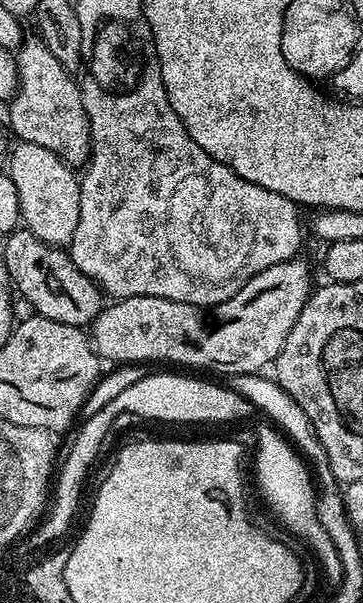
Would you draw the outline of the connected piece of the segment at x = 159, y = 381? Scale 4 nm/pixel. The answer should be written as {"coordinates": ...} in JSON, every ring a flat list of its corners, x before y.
{"coordinates":[[151,372,144,379,138,380,137,383,131,384,130,388,126,388,124,392,120,392,114,400,110,400,104,408,93,415,85,417,79,423,78,429,75,431,76,439,72,442,72,447,68,450,68,459,62,462,59,471,63,472,64,478,76,478,76,474,80,474,80,470,85,470,84,466,89,470,93,469,95,458,99,456,100,449,104,446,104,441,108,438,108,429,112,426,112,421,119,414,137,414,140,418,157,418,160,422,220,422,220,424,230,424,230,402,242,402,238,392,234,392,227,384,220,386,216,382,203,382,200,378,187,378,187,373,176,372,180,374,157,374]]}

